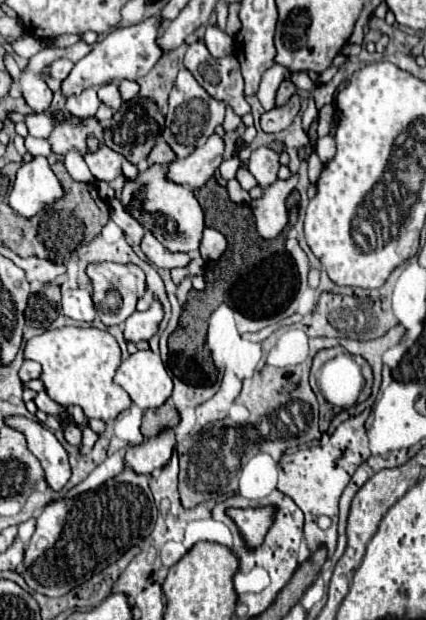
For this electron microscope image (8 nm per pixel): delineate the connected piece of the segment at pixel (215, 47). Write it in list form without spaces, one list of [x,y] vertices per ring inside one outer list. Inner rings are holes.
[[[216,25],[206,27],[204,41],[206,41],[206,47],[212,57],[224,57],[228,53],[228,49],[234,49],[234,39],[226,31],[218,29]]]

